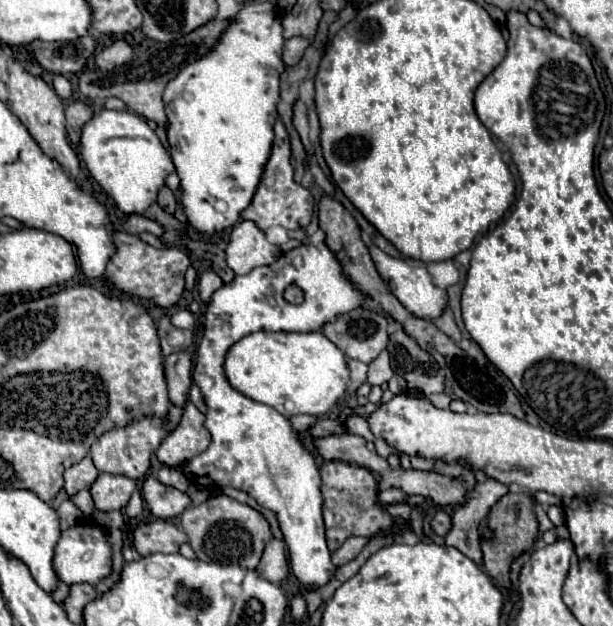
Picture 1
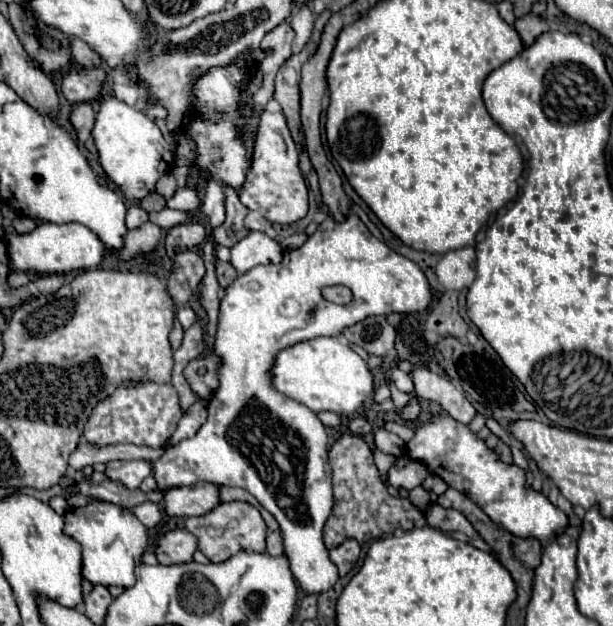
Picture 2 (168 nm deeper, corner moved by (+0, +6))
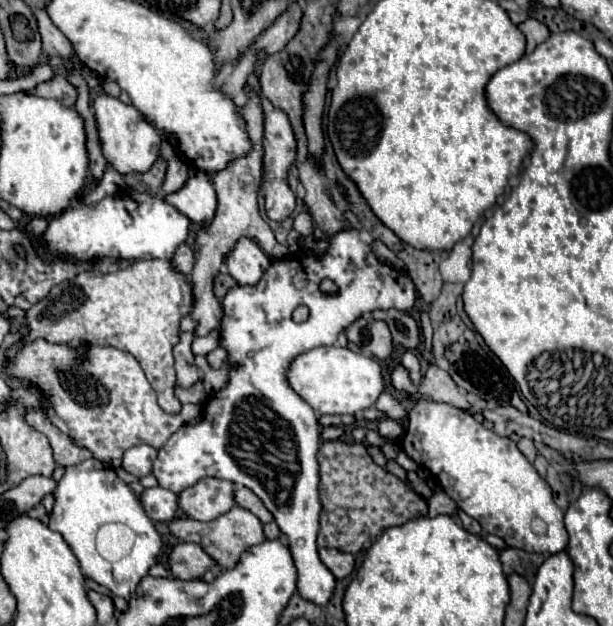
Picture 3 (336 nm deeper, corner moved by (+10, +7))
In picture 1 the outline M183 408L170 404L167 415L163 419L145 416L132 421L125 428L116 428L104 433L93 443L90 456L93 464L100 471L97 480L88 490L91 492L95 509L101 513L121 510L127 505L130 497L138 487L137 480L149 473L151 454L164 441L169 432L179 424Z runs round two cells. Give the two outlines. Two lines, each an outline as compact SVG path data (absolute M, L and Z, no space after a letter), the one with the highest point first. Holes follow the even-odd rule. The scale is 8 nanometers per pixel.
M170 404L167 415L163 419L145 416L142 419L132 421L125 428L116 428L104 433L93 443L90 456L93 464L101 473L122 474L123 477L131 478L132 481L141 479L149 473L151 454L164 441L169 432L179 424L183 408Z
M99 473L97 480L88 490L91 492L95 509L101 513L121 510L138 487L136 481L122 474Z

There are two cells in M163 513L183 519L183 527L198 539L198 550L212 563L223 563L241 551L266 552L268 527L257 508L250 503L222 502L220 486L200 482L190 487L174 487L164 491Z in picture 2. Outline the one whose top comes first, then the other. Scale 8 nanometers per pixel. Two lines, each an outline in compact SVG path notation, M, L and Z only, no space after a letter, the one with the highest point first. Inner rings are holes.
M200 482L190 487L174 487L164 491L163 513L183 520L201 516L213 511L221 504L220 486L215 483Z
M231 501L221 502L213 511L205 515L186 518L182 525L198 539L198 550L212 563L223 563L241 551L266 552L268 527L257 508L250 503Z

